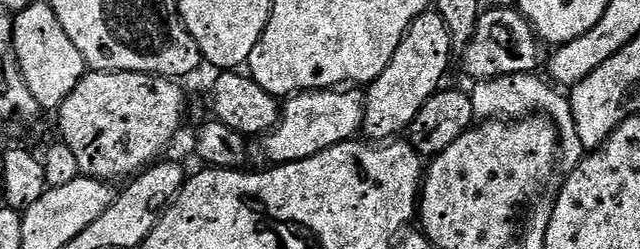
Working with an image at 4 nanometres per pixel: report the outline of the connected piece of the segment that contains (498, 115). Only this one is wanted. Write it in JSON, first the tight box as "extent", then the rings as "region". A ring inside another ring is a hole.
{"extent":[469,73,584,171],"region":[[[517,73],[511,77],[493,77],[490,81],[480,81],[469,90],[474,108],[475,118],[478,119],[517,119],[531,115],[545,115],[558,128],[560,142],[560,165],[569,171],[582,162],[584,150],[581,137],[577,134],[576,119],[572,113],[569,96],[562,97],[553,84],[542,85],[541,76],[532,73]]]}

